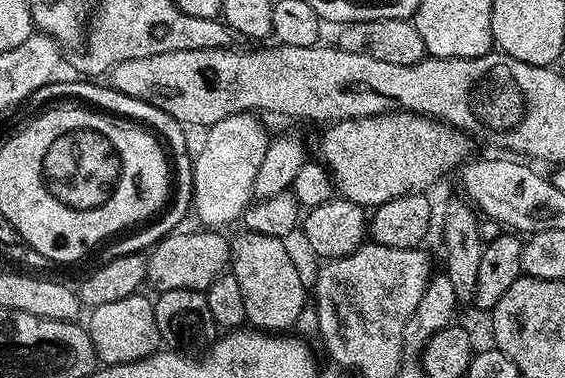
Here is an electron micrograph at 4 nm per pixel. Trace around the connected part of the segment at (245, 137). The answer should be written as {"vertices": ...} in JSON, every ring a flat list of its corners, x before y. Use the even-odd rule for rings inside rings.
{"vertices":[[238,112,229,118,221,118,212,128,206,129,207,141,199,148,199,153,194,153,193,167,193,212,199,215,200,225,211,230,219,230,222,224,231,224,240,219,243,211,248,208,253,200,253,178,257,178,257,170,261,170,261,162,265,159,265,150,269,143,269,135,263,129,263,124,258,115,250,112]]}

